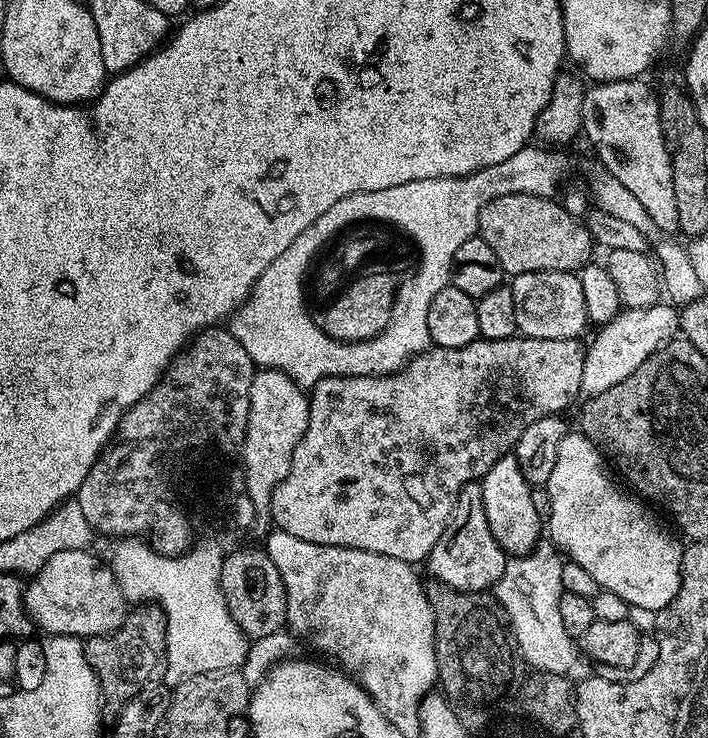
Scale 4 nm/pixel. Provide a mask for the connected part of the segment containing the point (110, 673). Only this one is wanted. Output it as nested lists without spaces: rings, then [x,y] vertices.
[[[136,606],[129,611],[124,624],[106,636],[89,636],[84,640],[86,662],[94,670],[100,683],[100,715],[115,718],[142,690],[155,688],[164,680],[166,662],[166,622],[156,606]]]

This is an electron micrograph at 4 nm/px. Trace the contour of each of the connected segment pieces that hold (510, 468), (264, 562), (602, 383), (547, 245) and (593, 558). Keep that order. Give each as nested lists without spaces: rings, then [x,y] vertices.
[[[515,455],[498,458],[498,462],[490,466],[479,485],[482,490],[482,506],[486,506],[486,522],[490,522],[490,534],[494,534],[494,542],[498,542],[498,546],[502,546],[509,557],[525,556],[541,543],[542,521],[534,510],[533,485],[522,478],[522,470]]]
[[[263,547],[229,551],[224,558],[220,585],[226,606],[245,636],[253,641],[264,640],[267,636],[274,635],[280,627],[285,627],[288,619],[286,586],[282,586],[282,574],[278,574],[278,569],[274,567],[274,562],[270,562]]]
[[[661,302],[649,308],[624,308],[613,320],[599,329],[592,344],[587,345],[582,366],[581,393],[585,397],[602,394],[610,386],[618,386],[622,378],[630,378],[650,354],[677,339],[680,332],[680,313],[671,303]]]
[[[506,194],[506,198],[494,198],[494,202],[486,202],[486,206],[482,206],[478,234],[484,239],[486,246],[494,250],[498,262],[502,262],[502,270],[509,277],[542,270],[579,273],[580,267],[591,258],[592,248],[594,249],[594,241],[585,221],[567,212],[559,199],[547,196]]]
[[[572,430],[562,438],[558,446],[558,462],[554,462],[554,474],[550,474],[546,485],[550,494],[550,518],[546,521],[546,532],[552,535],[549,536],[551,543],[567,559],[584,567],[601,590],[618,594],[618,598],[625,600],[633,609],[650,610],[655,614],[678,594],[685,545],[679,544],[660,525],[659,518],[651,512],[653,509],[635,491],[629,490],[623,483],[616,484],[617,477],[610,468],[608,473],[607,467],[604,453],[583,432]]]

